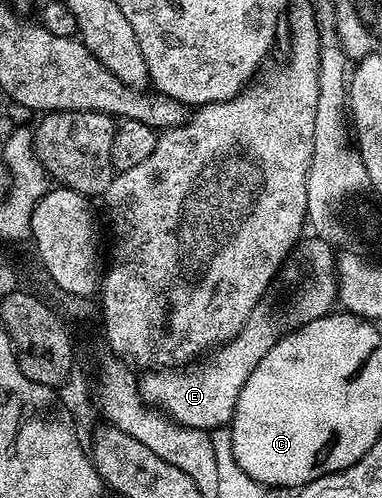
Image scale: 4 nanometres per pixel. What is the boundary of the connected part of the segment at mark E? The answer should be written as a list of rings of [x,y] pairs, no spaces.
[[[308,237],[303,240],[304,259],[312,263],[312,276],[301,285],[296,291],[296,300],[289,305],[285,311],[264,311],[257,309],[253,311],[252,316],[246,321],[244,328],[222,347],[217,347],[215,351],[207,356],[206,361],[197,362],[195,365],[189,365],[183,369],[157,369],[154,371],[145,371],[139,376],[138,386],[139,394],[145,404],[159,409],[164,415],[171,417],[181,427],[196,427],[198,430],[211,432],[213,427],[222,427],[232,422],[232,414],[238,405],[238,393],[242,393],[242,385],[246,385],[246,377],[254,373],[258,361],[270,353],[270,349],[280,338],[287,335],[289,331],[295,331],[304,323],[309,323],[315,319],[321,319],[323,315],[333,314],[337,306],[336,298],[336,255],[332,243],[324,240]]]

